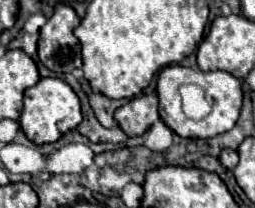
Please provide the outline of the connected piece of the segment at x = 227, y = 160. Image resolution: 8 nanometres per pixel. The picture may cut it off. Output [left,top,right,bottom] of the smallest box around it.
[219,149,239,169]

